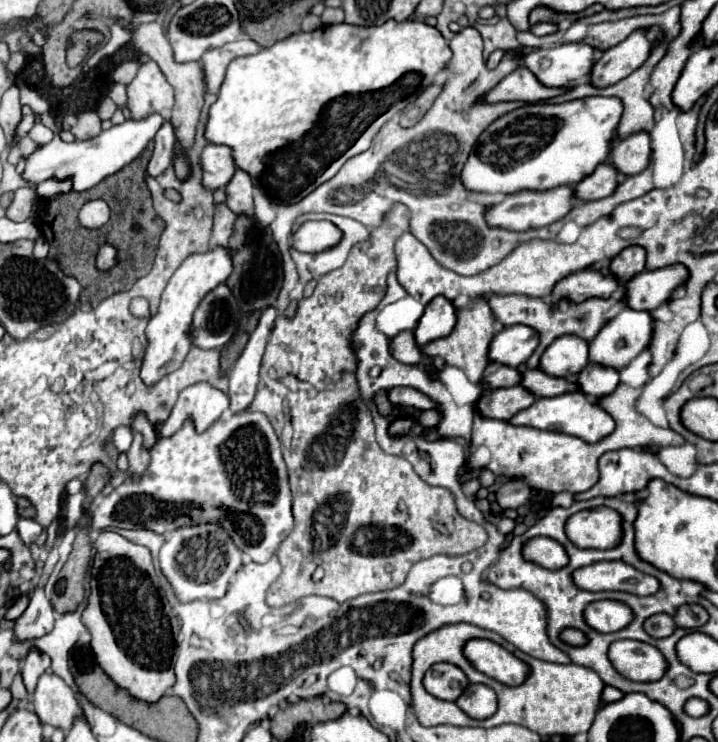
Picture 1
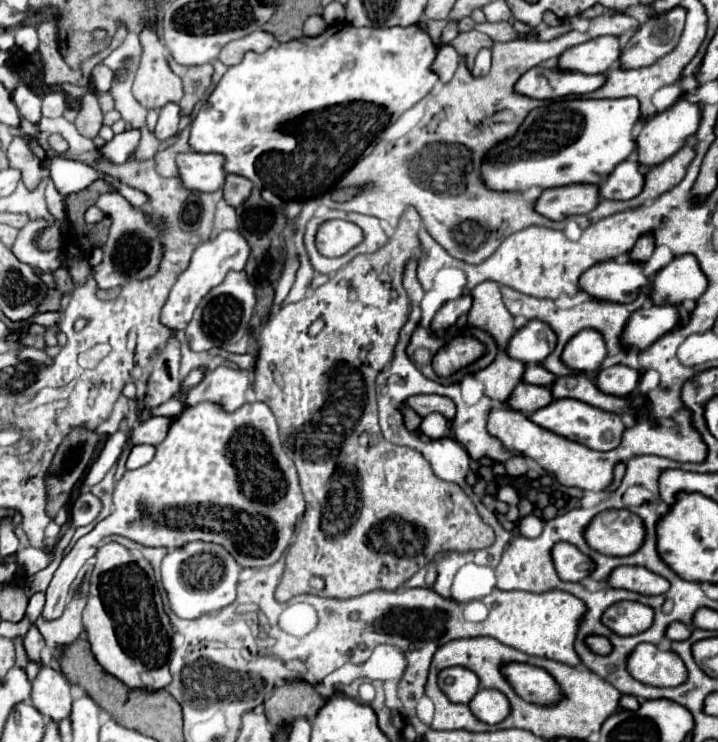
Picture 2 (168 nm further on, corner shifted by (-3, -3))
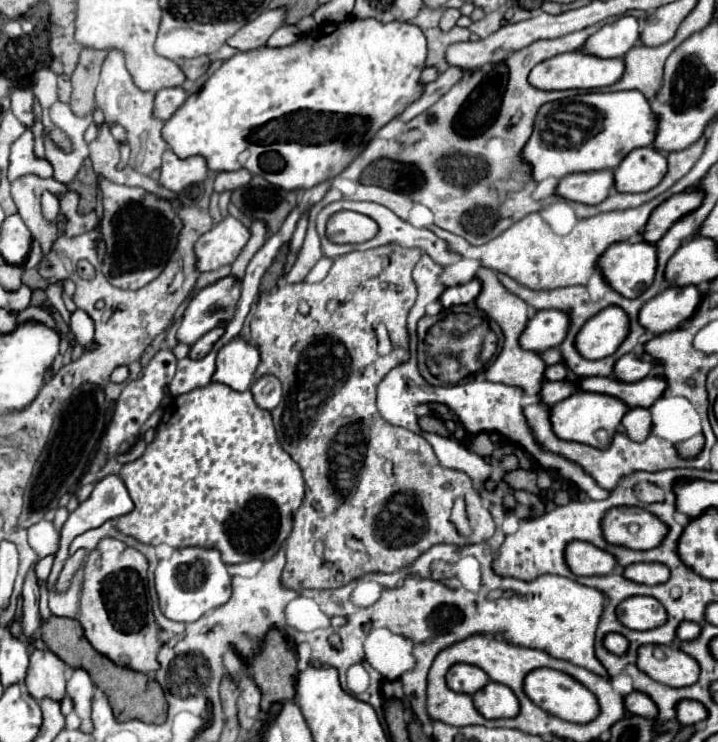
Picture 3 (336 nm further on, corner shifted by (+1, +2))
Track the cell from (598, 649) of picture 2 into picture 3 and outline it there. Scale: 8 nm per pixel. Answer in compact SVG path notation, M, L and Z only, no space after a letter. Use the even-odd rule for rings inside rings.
M609 633L609 635L605 637L605 647L607 647L611 653L615 653L615 655L623 655L623 653L627 653L627 649L629 649L629 641L627 641L623 635L619 635L619 633Z

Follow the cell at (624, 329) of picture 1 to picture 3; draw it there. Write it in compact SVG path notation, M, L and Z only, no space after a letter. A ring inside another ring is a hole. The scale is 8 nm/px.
M695 285L687 287L667 287L663 293L647 301L639 313L639 323L659 335L677 329L681 321L689 319L701 301L701 293Z

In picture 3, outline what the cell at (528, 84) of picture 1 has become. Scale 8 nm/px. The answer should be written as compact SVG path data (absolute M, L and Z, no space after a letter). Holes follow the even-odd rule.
M569 51L561 53L559 57L551 57L543 63L539 63L531 75L529 81L537 89L601 89L617 83L625 71L625 61L621 57L615 59L601 59L583 51Z

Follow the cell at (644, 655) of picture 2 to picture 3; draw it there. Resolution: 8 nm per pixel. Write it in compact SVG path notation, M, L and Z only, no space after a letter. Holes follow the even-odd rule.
M643 645L643 649L639 649L639 659L637 659L639 669L647 673L651 679L667 687L689 687L697 683L699 663L693 657L665 645L663 645L663 651L667 657L655 659L653 645Z

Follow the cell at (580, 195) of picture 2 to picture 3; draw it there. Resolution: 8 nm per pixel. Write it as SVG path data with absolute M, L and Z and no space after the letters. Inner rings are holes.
M607 169L587 171L587 173L571 173L559 181L557 195L565 197L569 201L597 205L609 195L613 185L615 185L613 173Z

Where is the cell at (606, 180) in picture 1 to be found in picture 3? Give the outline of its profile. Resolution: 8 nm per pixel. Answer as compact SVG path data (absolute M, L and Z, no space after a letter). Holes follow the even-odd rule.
M643 147L643 149L633 149L619 167L615 167L615 189L619 193L641 193L657 187L661 179L667 173L667 157L657 151L655 147Z

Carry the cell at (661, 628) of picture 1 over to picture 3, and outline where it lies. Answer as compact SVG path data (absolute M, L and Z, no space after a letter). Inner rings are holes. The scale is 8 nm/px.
M683 621L683 625L679 625L677 629L677 637L681 641L693 641L701 635L701 625L699 623L691 623L691 621Z

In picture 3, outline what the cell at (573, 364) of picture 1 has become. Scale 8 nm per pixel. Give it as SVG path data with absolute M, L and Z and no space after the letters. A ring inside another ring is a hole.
M611 305L597 313L595 317L591 317L587 325L583 325L579 337L575 339L575 345L579 353L583 353L583 357L603 359L613 355L627 335L629 335L627 313L621 307Z

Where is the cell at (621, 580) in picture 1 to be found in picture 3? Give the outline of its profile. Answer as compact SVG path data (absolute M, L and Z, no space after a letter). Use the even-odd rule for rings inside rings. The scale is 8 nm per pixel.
M635 563L625 567L623 575L635 583L659 585L669 579L669 567L663 563Z

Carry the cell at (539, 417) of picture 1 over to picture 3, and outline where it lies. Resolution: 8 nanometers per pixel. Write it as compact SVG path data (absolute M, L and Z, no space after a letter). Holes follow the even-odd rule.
M579 391L575 393L575 397L567 397L567 401L561 401L559 405L551 407L551 425L555 429L555 435L559 439L565 441L577 441L577 443L585 443L591 447L605 447L603 443L597 441L595 433L599 429L605 429L609 433L609 437L615 435L623 415L629 411L629 407L611 395L603 395L603 393L589 393L589 391Z

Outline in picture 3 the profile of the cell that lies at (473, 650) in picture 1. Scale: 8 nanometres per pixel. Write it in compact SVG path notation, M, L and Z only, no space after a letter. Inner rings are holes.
M535 669L525 677L525 693L527 697L537 703L543 711L563 719L563 721L571 721L571 723L591 723L593 719L599 717L599 703L597 697L583 687L579 681L575 681L571 675L555 671L555 669Z

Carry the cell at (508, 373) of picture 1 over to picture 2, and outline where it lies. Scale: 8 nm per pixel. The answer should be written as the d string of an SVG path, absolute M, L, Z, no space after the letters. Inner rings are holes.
M527 364L525 366L525 374L523 374L523 382L527 384L537 384L537 386L551 386L555 380L555 376L547 370L543 370L541 364Z

